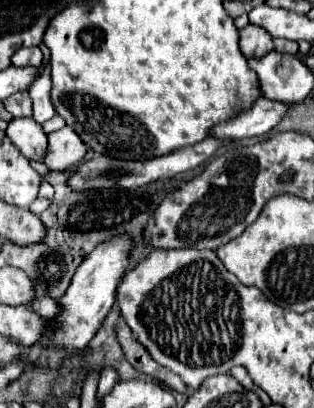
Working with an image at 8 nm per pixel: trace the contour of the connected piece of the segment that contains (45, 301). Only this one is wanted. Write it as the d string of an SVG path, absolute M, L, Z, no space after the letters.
M36 298L36 302L30 302L30 306L38 312L38 314L44 314L44 318L54 318L62 312L58 300L54 298Z

